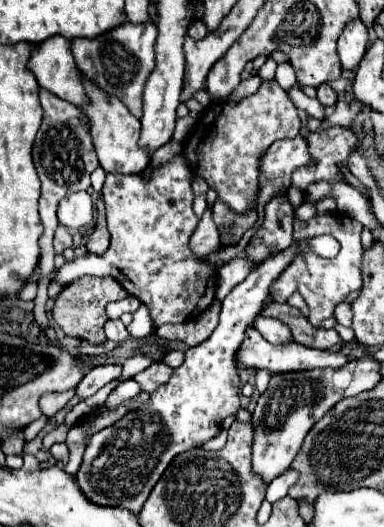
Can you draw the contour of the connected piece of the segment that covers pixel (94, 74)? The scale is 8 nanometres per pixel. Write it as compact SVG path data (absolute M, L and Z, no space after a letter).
M124 22L118 30L110 30L110 34L102 34L102 38L86 40L76 38L72 42L72 54L80 72L102 88L108 96L120 98L132 116L142 118L142 92L146 78L154 70L154 44L156 44L156 26L134 26L132 22Z

